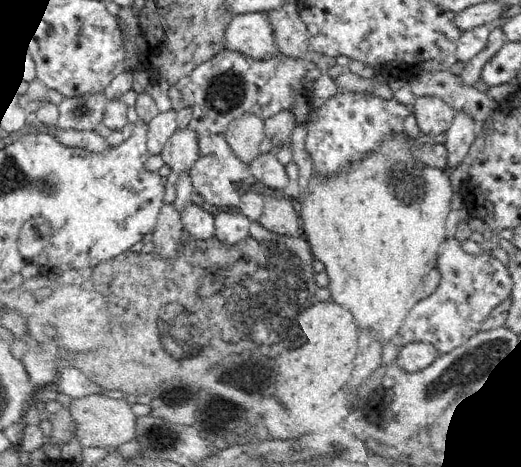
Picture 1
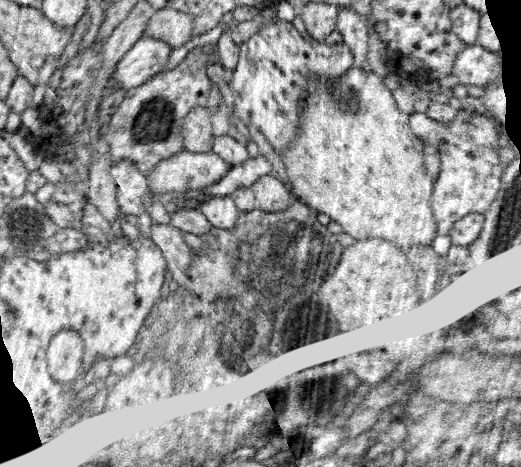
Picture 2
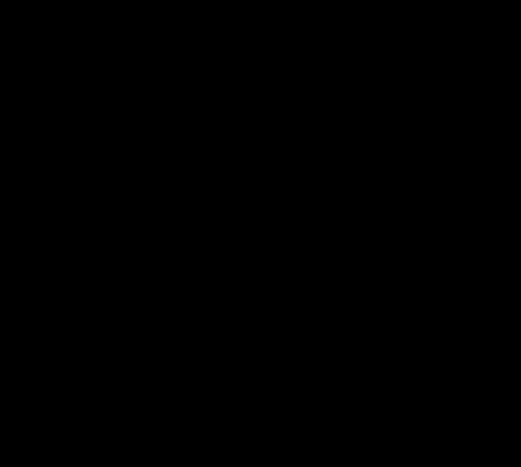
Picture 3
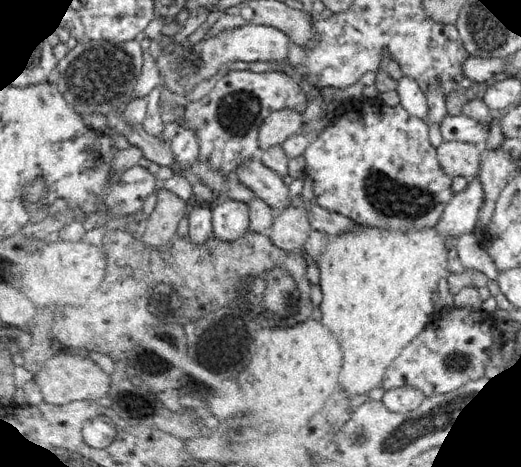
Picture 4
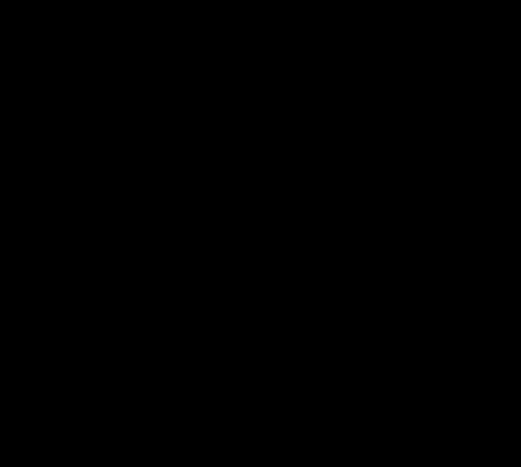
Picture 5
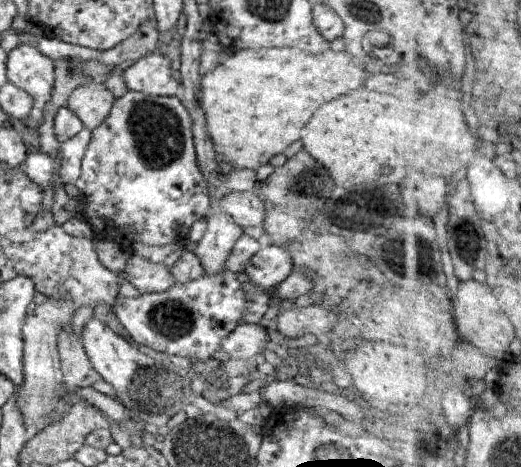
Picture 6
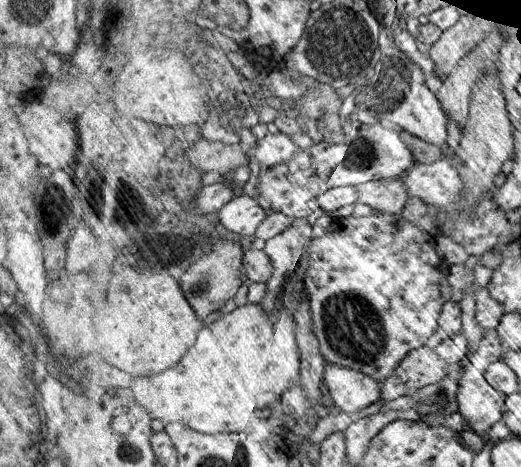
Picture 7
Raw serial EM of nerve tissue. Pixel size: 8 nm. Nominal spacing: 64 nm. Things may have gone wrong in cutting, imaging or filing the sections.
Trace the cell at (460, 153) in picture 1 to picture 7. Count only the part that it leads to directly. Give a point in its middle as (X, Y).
(351, 389)

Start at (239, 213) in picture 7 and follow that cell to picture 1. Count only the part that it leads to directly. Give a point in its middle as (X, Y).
(231, 227)

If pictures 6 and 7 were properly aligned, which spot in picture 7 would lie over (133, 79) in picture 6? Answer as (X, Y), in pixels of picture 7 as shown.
(375, 390)

